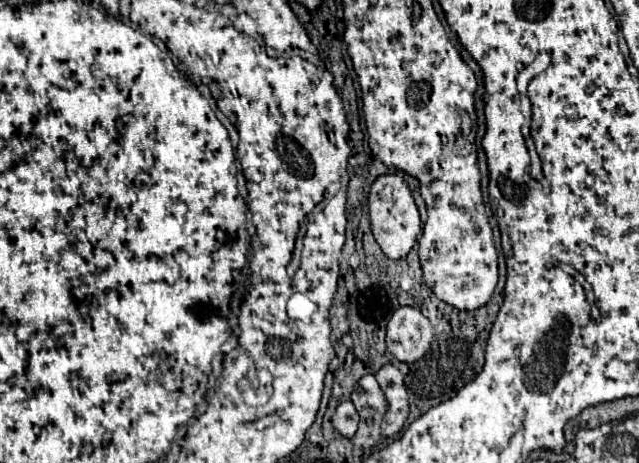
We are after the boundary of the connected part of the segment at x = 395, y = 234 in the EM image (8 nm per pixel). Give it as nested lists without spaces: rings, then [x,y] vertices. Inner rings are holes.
[[[385,173],[377,177],[377,181],[371,185],[369,217],[371,217],[373,235],[389,259],[405,257],[411,251],[411,247],[415,245],[417,235],[421,233],[421,219],[419,219],[419,211],[417,211],[413,193],[407,181],[403,179],[403,175],[399,173]]]

